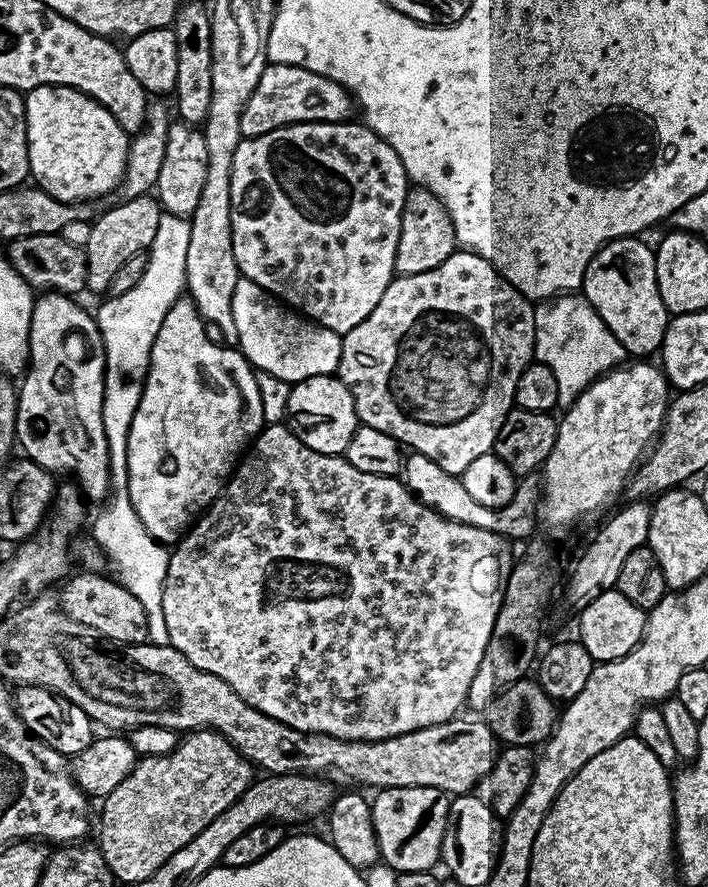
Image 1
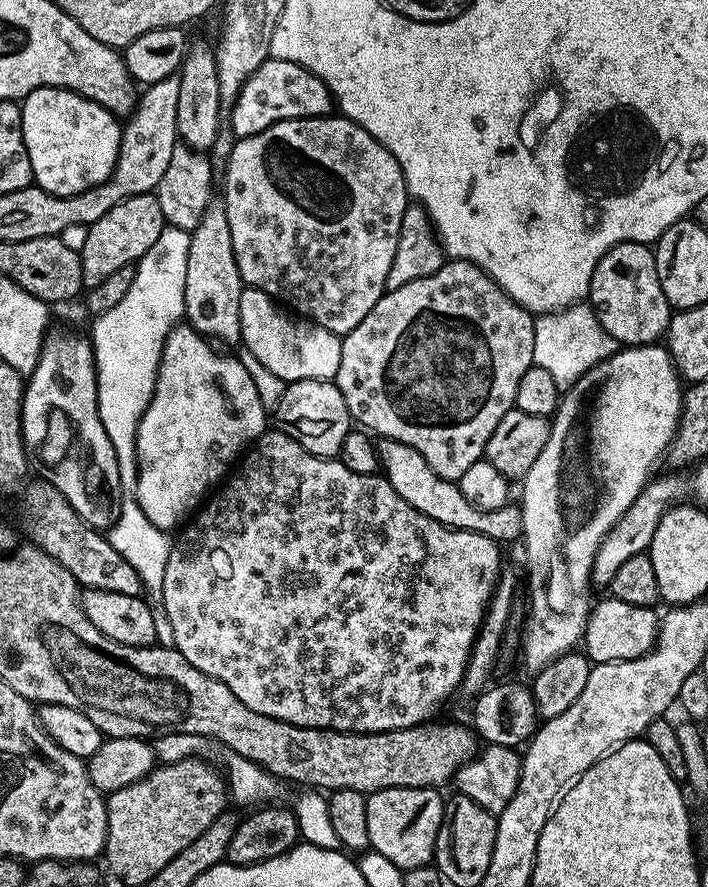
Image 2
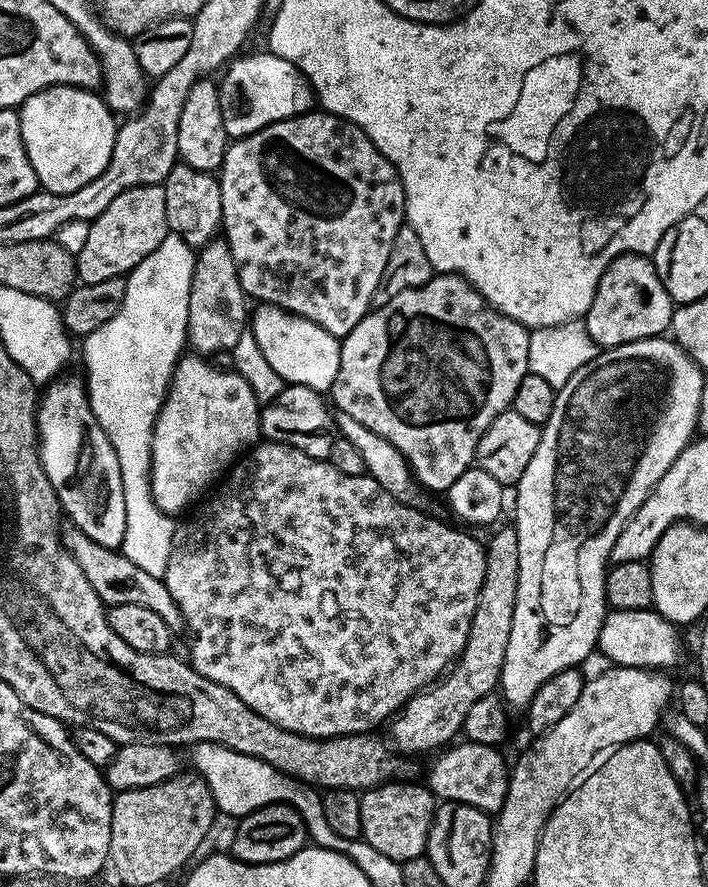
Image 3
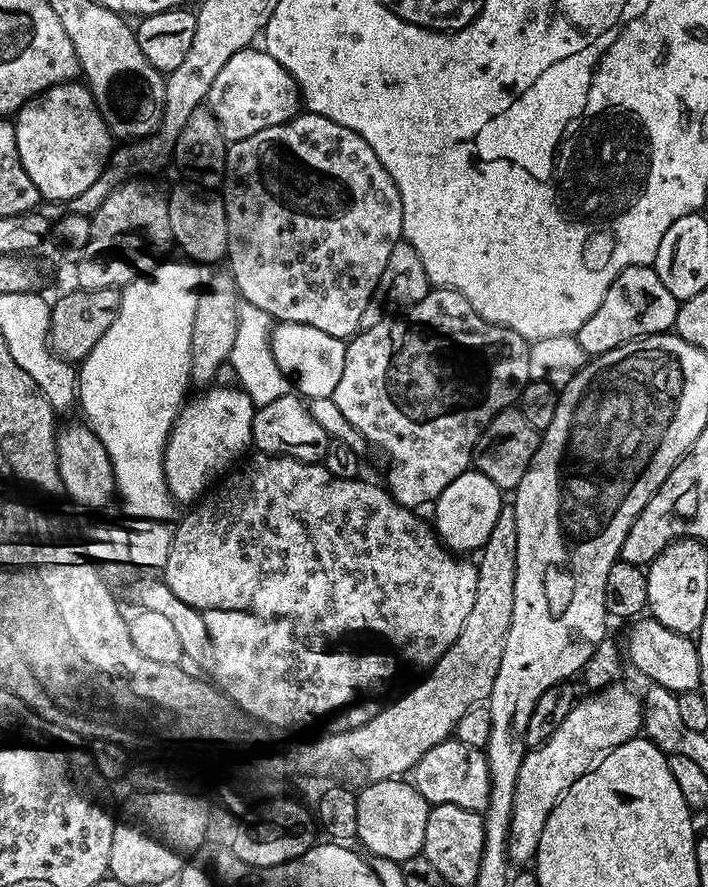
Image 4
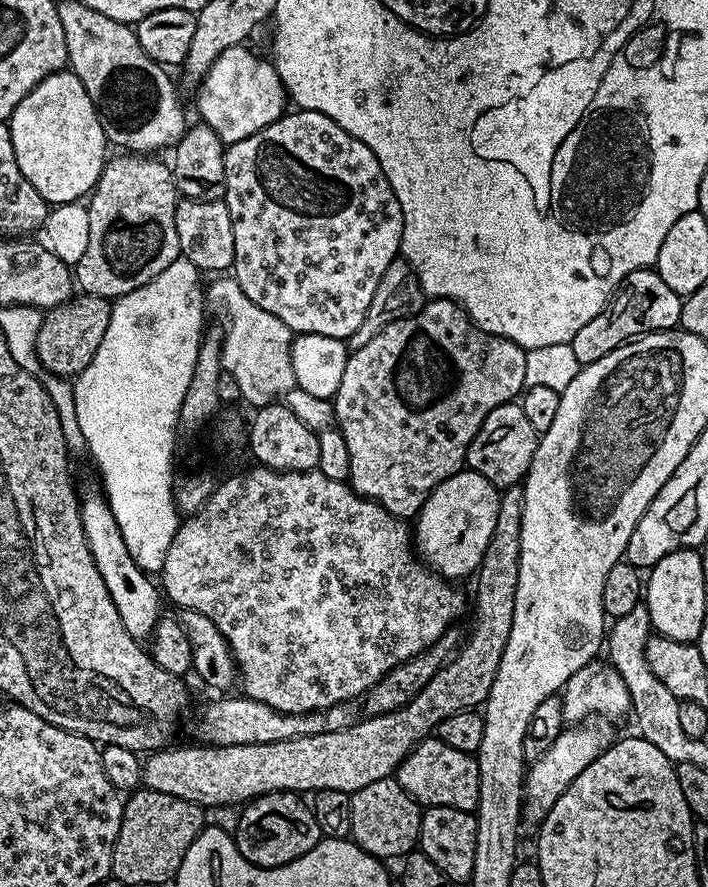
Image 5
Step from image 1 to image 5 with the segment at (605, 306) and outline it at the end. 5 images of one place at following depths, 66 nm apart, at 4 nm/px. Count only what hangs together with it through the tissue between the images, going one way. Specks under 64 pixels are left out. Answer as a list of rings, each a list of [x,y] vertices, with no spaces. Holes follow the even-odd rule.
[[[639,268],[630,273],[623,284],[616,290],[616,295],[608,301],[608,307],[598,314],[578,334],[574,334],[571,346],[574,358],[578,358],[580,365],[598,362],[606,354],[616,348],[650,332],[667,332],[675,329],[680,322],[680,305],[682,298],[666,282],[662,282],[660,275],[652,268]]]

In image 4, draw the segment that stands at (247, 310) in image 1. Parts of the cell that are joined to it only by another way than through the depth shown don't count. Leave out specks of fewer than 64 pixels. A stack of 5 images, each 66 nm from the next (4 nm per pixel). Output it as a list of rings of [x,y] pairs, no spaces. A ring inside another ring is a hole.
[[[280,322],[273,327],[272,353],[280,369],[288,375],[295,391],[308,400],[332,397],[334,386],[338,386],[338,378],[342,378],[342,366],[346,362],[345,341],[322,330],[314,330],[314,326],[298,322]]]

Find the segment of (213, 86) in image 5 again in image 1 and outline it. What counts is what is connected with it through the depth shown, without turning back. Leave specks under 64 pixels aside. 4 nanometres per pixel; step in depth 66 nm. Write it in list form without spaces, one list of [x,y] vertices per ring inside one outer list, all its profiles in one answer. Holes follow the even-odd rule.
[[[269,63],[264,69],[246,110],[242,110],[242,137],[261,136],[288,124],[339,124],[347,121],[354,108],[354,97],[344,85],[298,64]]]

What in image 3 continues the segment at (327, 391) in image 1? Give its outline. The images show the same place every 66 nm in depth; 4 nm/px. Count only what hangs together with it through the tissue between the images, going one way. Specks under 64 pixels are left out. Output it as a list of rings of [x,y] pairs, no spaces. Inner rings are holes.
[[[289,384],[280,391],[278,398],[267,401],[261,407],[260,435],[274,444],[294,446],[315,460],[328,460],[332,454],[332,443],[338,439],[338,429],[333,409],[321,393],[310,386]]]

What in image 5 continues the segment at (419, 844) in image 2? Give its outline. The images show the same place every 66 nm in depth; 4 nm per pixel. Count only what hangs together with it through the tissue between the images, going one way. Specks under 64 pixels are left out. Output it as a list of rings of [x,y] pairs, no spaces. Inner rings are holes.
[[[395,778],[370,782],[370,786],[362,786],[362,790],[351,793],[351,798],[351,839],[359,848],[377,858],[403,858],[417,847],[422,808]]]

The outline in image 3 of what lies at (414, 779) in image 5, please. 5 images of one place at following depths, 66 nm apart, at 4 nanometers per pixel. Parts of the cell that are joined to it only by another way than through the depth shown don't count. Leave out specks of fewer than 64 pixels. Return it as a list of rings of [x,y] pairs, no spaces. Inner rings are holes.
[[[456,742],[445,747],[437,755],[441,756],[433,762],[432,769],[428,772],[426,787],[437,801],[462,802],[489,814],[500,812],[502,802],[506,802],[510,775],[509,761],[504,761],[504,756],[500,753],[501,749],[491,744],[460,743]]]

